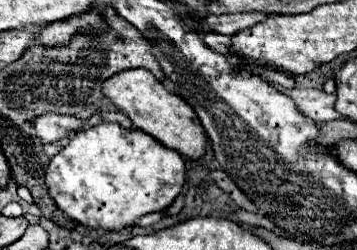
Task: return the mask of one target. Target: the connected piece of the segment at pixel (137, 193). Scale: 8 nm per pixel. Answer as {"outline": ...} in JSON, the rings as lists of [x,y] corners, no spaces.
{"outline":[[[101,123],[97,127],[79,131],[69,145],[51,159],[45,181],[49,185],[51,199],[71,219],[95,229],[123,229],[147,213],[167,209],[175,201],[185,183],[185,163],[177,151],[163,147],[145,131],[127,131],[117,123]]]}

